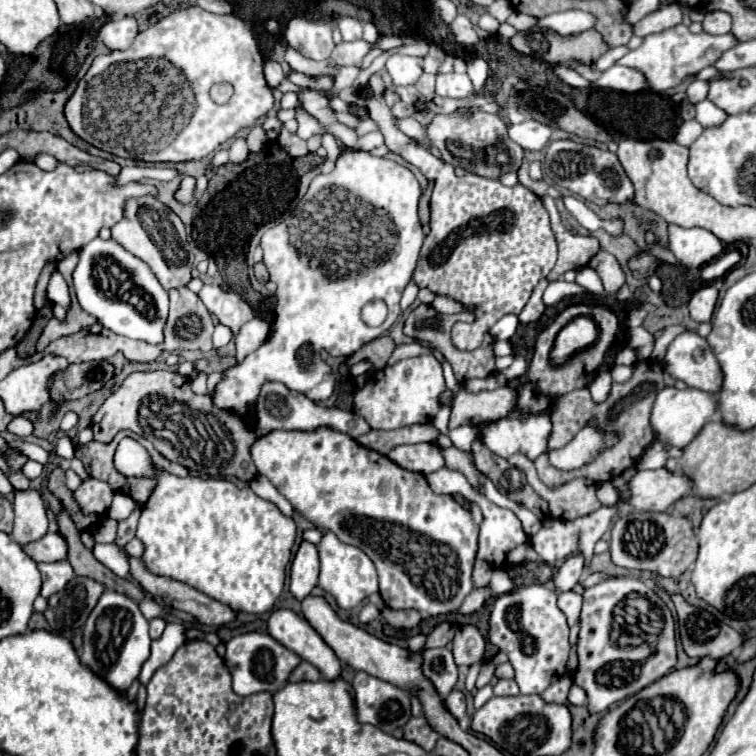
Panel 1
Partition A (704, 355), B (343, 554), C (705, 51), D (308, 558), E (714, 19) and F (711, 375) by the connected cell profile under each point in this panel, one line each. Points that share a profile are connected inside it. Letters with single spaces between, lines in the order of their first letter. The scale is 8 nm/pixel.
A F
B
C
D
E

